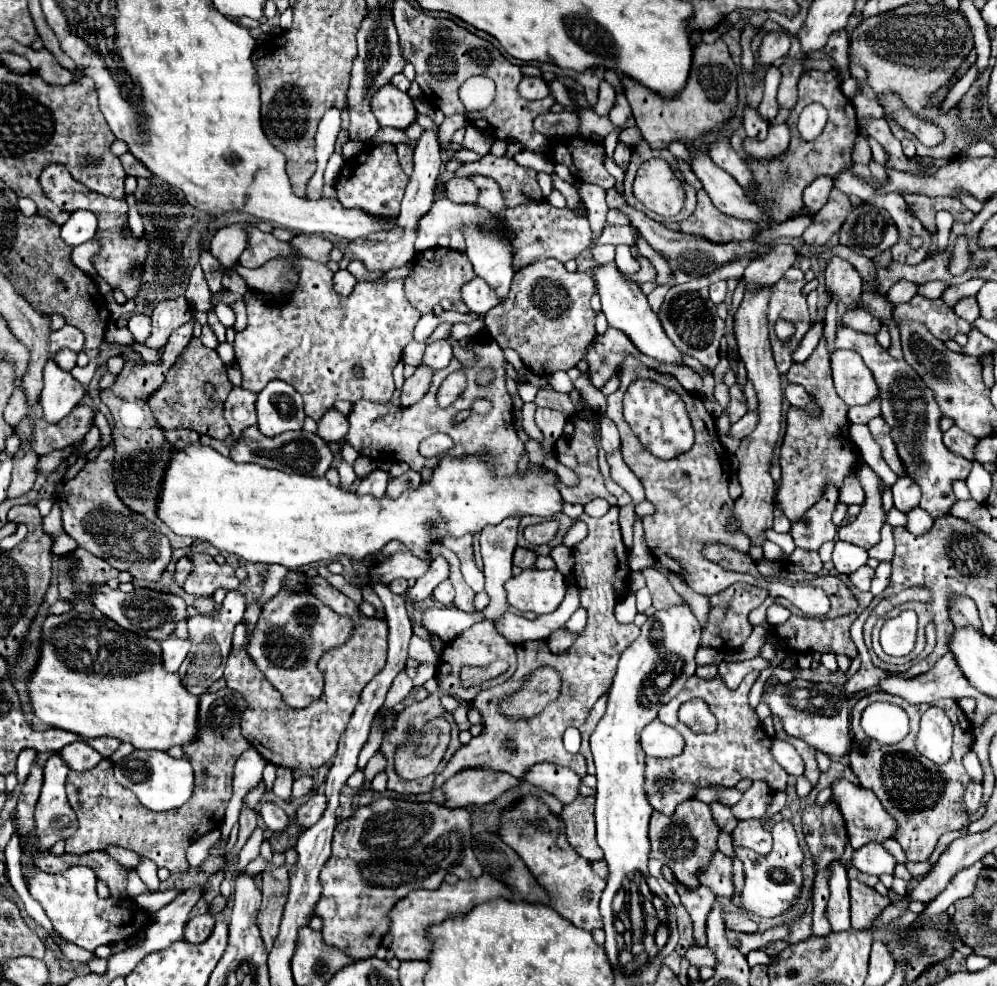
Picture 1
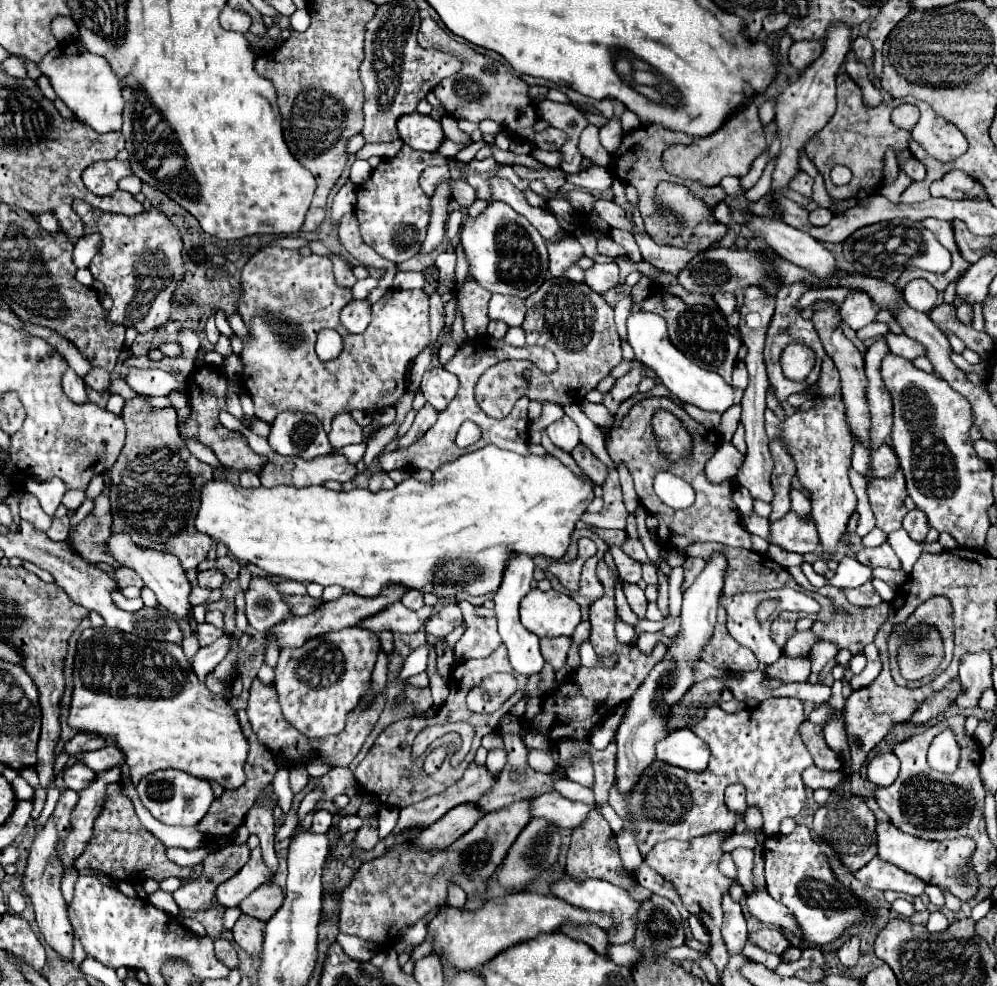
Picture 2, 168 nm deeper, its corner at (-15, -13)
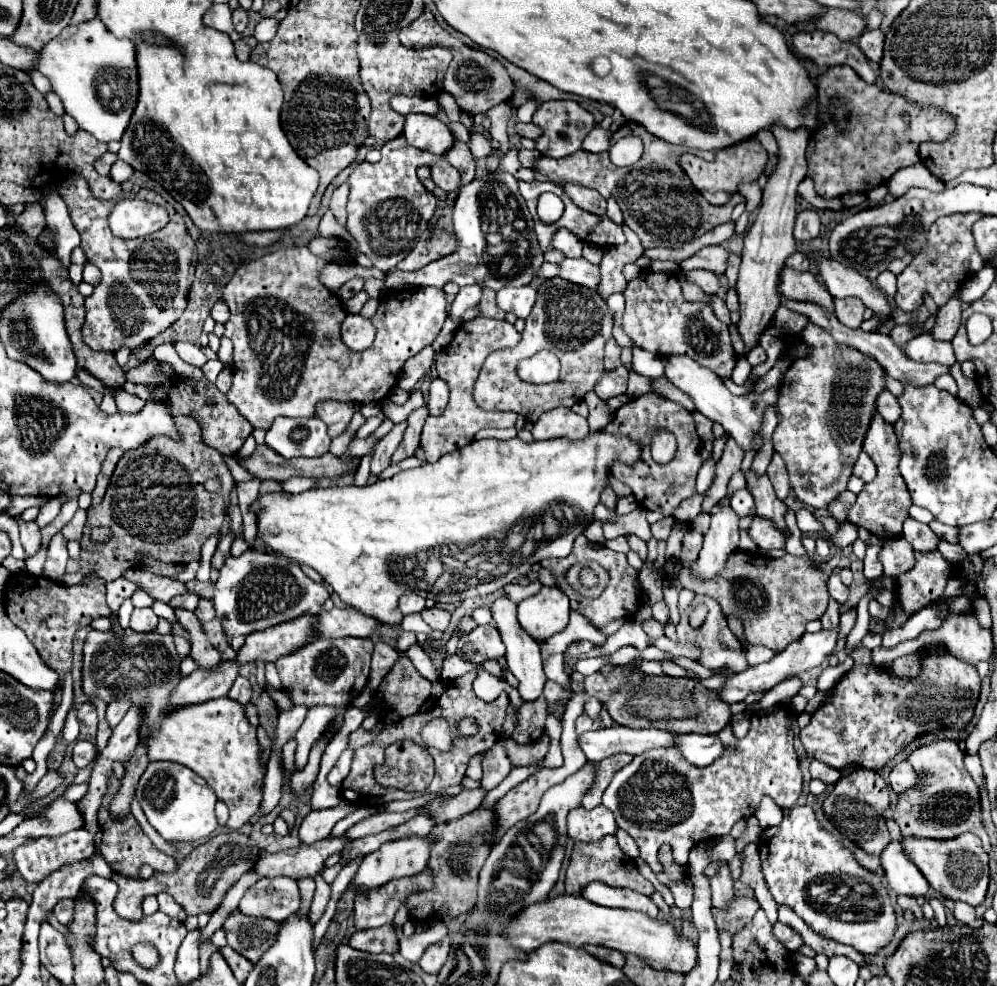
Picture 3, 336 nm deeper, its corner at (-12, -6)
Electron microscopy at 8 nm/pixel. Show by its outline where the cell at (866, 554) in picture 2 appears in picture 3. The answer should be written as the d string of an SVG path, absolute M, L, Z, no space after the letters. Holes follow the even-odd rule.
M899 538L883 544L883 550L879 552L879 560L885 568L885 576L897 578L915 566L915 550L913 546L909 546L905 538Z

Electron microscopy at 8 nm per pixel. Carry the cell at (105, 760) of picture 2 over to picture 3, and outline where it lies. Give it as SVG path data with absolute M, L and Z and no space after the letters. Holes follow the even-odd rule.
M79 740L73 748L73 762L77 768L85 768L87 762L91 762L97 756L97 748L95 744L87 742L87 740Z

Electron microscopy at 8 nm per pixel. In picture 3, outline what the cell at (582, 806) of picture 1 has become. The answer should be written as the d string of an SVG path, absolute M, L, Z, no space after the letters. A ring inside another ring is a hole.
M603 838L601 842L595 842L595 844L583 844L583 842L575 844L573 854L571 854L571 862L569 862L569 868L567 868L567 878L565 878L565 890L567 890L567 894L579 896L581 890L587 884L595 882L595 880L603 882L607 886L629 888L629 890L635 890L635 892L645 894L645 896L651 896L655 892L653 884L639 874L635 862L619 848L617 838Z

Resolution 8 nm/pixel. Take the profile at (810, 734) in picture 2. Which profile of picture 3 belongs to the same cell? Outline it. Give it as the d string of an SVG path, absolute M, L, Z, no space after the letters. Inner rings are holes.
M859 646L851 652L855 660L853 668L835 684L833 694L811 714L811 722L801 730L799 738L807 750L807 754L815 760L833 766L835 770L843 770L847 766L859 766L867 770L883 770L905 746L909 746L917 736L937 734L939 730L953 728L963 730L975 712L975 704L981 692L981 678L973 664L951 656L947 650L927 652L921 658L921 670L915 678L895 678L883 668L873 664L871 650Z

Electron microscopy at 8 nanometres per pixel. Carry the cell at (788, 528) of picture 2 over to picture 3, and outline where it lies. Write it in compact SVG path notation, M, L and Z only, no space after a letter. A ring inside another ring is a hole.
M753 518L749 526L749 536L761 550L773 550L773 548L785 548L785 538L769 526L769 522L761 522L761 518Z

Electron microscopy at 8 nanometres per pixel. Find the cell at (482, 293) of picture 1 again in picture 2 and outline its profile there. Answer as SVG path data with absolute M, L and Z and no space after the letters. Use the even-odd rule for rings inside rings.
M492 295L488 307L488 317L492 321L504 321L508 327L516 327L522 325L524 315L526 315L526 307L520 297Z

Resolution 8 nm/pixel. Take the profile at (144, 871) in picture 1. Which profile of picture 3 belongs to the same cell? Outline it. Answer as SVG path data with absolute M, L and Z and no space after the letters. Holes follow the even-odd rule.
M157 894L157 900L159 900L159 910L163 914L167 914L169 918L175 918L175 920L185 922L185 918L187 918L185 910L181 910L181 906L169 894Z

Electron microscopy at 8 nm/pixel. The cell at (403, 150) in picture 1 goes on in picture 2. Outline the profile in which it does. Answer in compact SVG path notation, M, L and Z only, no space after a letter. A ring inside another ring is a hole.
M428 167L422 171L420 175L420 187L426 195L432 195L432 189L436 187L436 181L442 181L444 177L450 177L448 173L448 167Z

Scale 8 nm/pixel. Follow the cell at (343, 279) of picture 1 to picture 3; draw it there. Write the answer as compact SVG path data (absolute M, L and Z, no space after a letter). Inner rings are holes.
M347 314L341 324L341 340L353 352L363 352L371 348L375 340L375 326L359 314Z

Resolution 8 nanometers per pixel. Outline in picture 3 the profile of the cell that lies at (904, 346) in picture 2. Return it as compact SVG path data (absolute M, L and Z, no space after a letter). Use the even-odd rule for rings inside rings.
M921 334L907 342L905 354L917 362L937 362L943 366L955 364L955 354L951 342L937 342L931 338L931 334Z

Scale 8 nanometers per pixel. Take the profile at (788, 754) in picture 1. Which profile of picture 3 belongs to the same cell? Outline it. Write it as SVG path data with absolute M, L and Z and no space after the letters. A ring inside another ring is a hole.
M813 760L809 770L811 770L811 776L813 776L813 778L817 778L817 780L821 780L821 782L825 782L825 784L835 784L835 782L841 778L841 772L839 772L839 770L833 770L831 766L825 766L825 764L819 762L819 760Z

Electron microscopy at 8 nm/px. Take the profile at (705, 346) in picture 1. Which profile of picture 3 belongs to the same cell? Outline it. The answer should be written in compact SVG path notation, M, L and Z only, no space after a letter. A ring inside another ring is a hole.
M645 270L625 284L623 296L625 314L621 320L621 328L637 348L653 352L659 358L689 356L691 360L699 362L719 376L731 376L737 364L737 354L733 352L727 324L717 320L711 304L687 302L681 294L677 276L669 272Z

